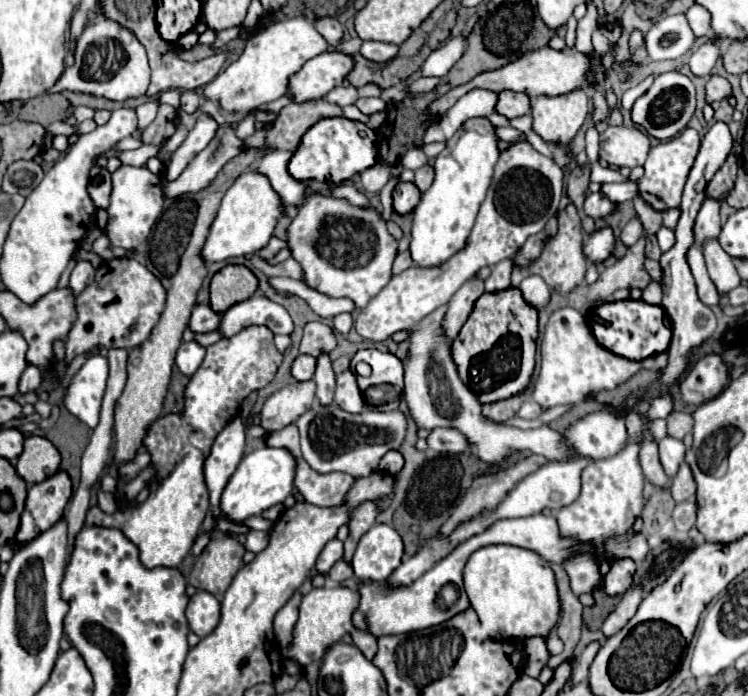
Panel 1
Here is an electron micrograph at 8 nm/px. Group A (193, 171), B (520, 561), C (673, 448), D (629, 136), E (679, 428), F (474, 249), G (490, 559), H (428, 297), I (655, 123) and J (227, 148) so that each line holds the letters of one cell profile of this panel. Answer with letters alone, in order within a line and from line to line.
A J
B G
C
D
E
F H
I

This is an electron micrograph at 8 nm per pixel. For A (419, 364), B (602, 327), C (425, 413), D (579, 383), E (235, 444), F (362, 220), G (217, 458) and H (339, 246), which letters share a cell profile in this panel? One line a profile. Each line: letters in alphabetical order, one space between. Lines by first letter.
A C
B
D
E G
F H

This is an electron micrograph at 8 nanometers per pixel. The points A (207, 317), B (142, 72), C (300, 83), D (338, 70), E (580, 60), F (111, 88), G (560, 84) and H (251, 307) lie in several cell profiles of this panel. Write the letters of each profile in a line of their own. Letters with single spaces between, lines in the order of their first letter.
A
B F
C D
E G
H

